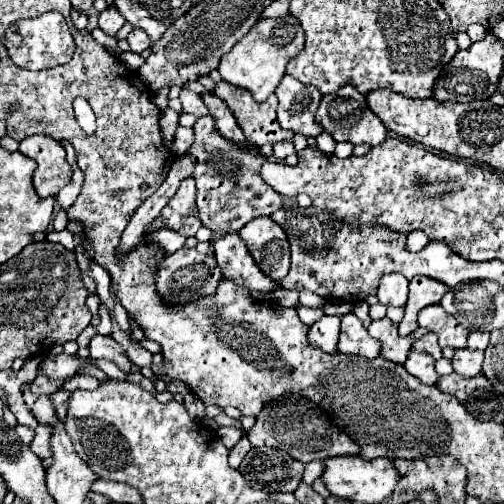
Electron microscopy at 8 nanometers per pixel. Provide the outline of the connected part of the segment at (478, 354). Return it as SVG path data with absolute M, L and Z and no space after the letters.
M456 349L456 351L454 351L454 357L452 357L454 373L464 375L464 377L474 377L474 375L478 375L480 369L482 369L482 359L484 359L484 353L482 353L482 351Z

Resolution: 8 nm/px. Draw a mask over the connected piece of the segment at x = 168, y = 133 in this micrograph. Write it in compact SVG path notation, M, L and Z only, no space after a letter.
M166 109L160 117L160 131L162 131L162 139L166 141L166 145L172 143L176 127L178 127L178 115L172 109Z

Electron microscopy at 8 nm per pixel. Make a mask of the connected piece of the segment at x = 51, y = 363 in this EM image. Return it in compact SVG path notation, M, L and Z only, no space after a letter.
M60 353L60 355L54 355L54 357L48 357L46 361L42 361L42 373L48 375L50 379L56 379L56 381L64 381L68 377L74 377L84 365L92 363L90 359L80 359L76 355L66 355L66 353Z

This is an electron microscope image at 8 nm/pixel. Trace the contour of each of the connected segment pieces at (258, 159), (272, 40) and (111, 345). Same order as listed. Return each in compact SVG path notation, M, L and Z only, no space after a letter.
M210 115L200 117L194 123L194 143L186 151L186 157L194 163L192 177L196 179L198 187L196 205L202 225L214 233L236 233L248 221L262 215L272 215L286 203L284 195L280 195L260 177L260 167L266 159L260 149L224 139L216 131L216 123Z
M284 15L280 19L264 19L252 27L252 31L232 47L228 55L220 59L218 71L224 81L238 85L252 93L254 101L266 101L280 79L286 75L286 63L294 59L304 47L304 31L294 15Z
M96 335L96 337L92 337L92 341L88 345L88 351L90 351L92 359L108 359L108 361L116 363L118 369L122 369L124 373L130 371L128 355L124 353L122 345L116 343L110 335Z

